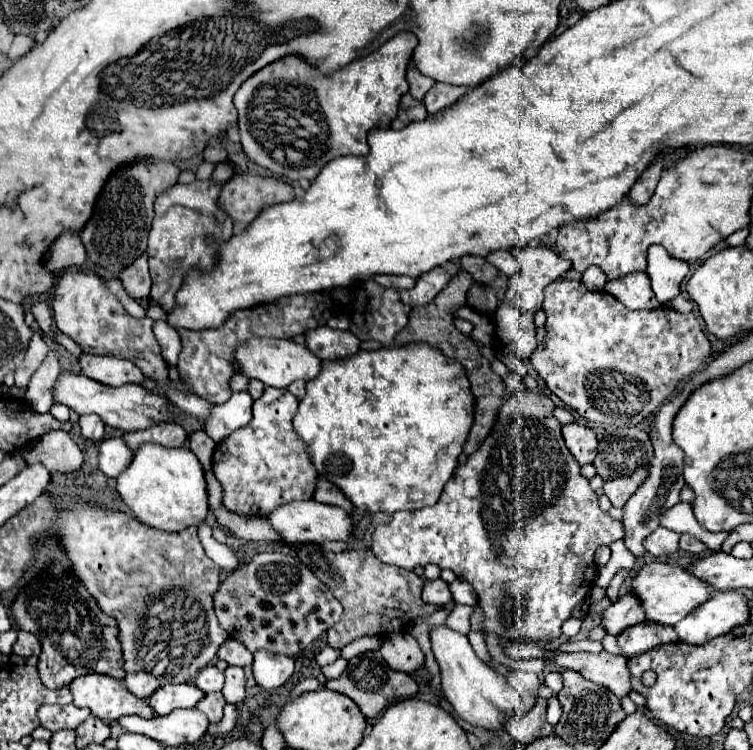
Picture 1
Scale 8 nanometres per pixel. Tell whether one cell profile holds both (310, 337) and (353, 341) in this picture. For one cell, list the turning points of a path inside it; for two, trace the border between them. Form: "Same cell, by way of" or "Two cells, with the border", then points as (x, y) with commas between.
Same cell, by way of (331, 336)

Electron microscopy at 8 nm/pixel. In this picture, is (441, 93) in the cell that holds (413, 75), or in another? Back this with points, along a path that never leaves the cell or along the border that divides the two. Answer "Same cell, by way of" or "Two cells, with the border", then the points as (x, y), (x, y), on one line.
Two cells, with the border (422, 101), (422, 99), (425, 97), (425, 94), (436, 84), (436, 82)

